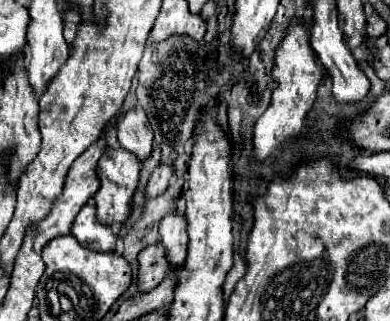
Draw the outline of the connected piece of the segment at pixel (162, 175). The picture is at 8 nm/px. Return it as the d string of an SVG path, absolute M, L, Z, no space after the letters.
M166 164L158 166L158 168L152 172L152 176L148 178L148 184L146 184L146 188L144 188L144 196L146 196L146 198L154 198L154 196L162 194L162 192L168 188L168 182L170 182L172 174L174 174L172 166L166 166Z

